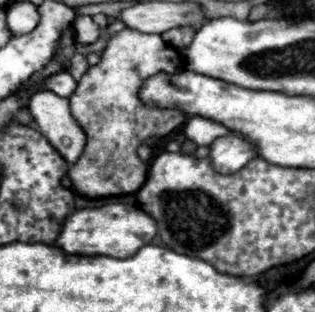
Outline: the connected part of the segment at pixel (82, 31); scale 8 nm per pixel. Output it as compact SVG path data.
M78 16L74 22L74 32L76 32L76 40L82 44L90 44L94 42L104 30L98 28L90 16Z

